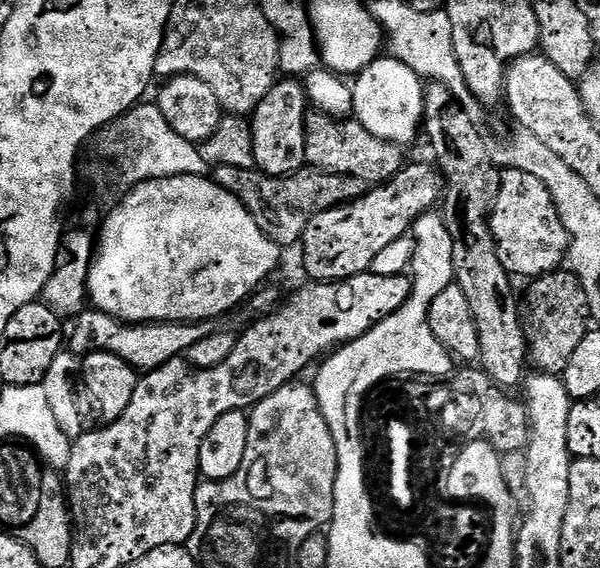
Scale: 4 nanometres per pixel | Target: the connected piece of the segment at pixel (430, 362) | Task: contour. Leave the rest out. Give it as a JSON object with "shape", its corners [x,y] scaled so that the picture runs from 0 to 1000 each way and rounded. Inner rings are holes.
{"shape":[[[717,370],[693,387],[685,403],[685,417],[690,423],[690,444],[682,477],[683,488],[688,491],[682,528],[675,528],[675,535],[668,542],[662,542],[662,549],[655,549],[647,560],[630,567],[620,581],[608,585],[595,599],[580,602],[577,609],[563,611],[537,639],[540,644],[533,648],[532,660],[522,667],[525,695],[532,706],[535,725],[548,746],[548,761],[562,761],[572,754],[572,743],[568,743],[572,732],[578,739],[585,739],[592,732],[592,713],[598,699],[605,695],[608,681],[618,680],[620,669],[635,664],[642,655],[657,650],[735,655],[748,650],[748,641],[755,634],[753,625],[747,623],[742,611],[732,604],[728,592],[722,592],[722,577],[715,577],[712,569],[712,546],[722,535],[722,528],[728,528],[733,514],[742,514],[742,507],[748,507],[758,496],[755,415],[750,400],[730,371]]]}

